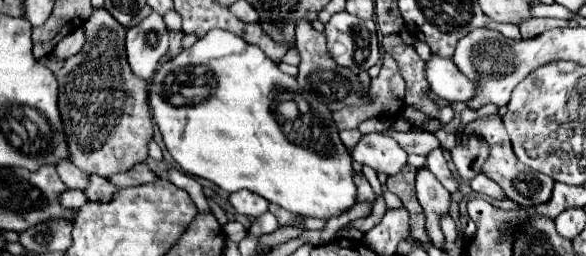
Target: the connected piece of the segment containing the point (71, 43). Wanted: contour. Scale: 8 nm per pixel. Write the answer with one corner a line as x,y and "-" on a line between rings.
79,27
75,33
69,33
65,39
59,41
59,45
53,49
53,55
57,59
67,59
67,57
73,57
75,53
81,51
85,43
85,31

